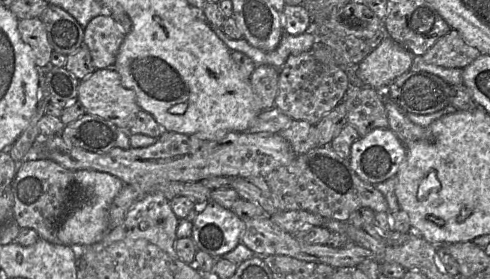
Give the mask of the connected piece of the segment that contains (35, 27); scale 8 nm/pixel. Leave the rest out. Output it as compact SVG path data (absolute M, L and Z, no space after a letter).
M40 18L22 19L18 22L21 39L27 44L39 68L50 66L53 49L48 41L46 28Z

